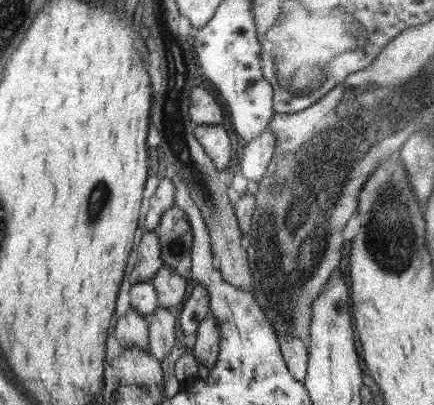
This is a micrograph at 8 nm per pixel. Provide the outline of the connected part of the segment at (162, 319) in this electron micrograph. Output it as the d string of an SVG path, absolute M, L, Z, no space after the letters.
M158 308L152 315L146 315L149 326L150 346L147 348L158 360L168 357L168 352L176 344L176 316L164 308Z

